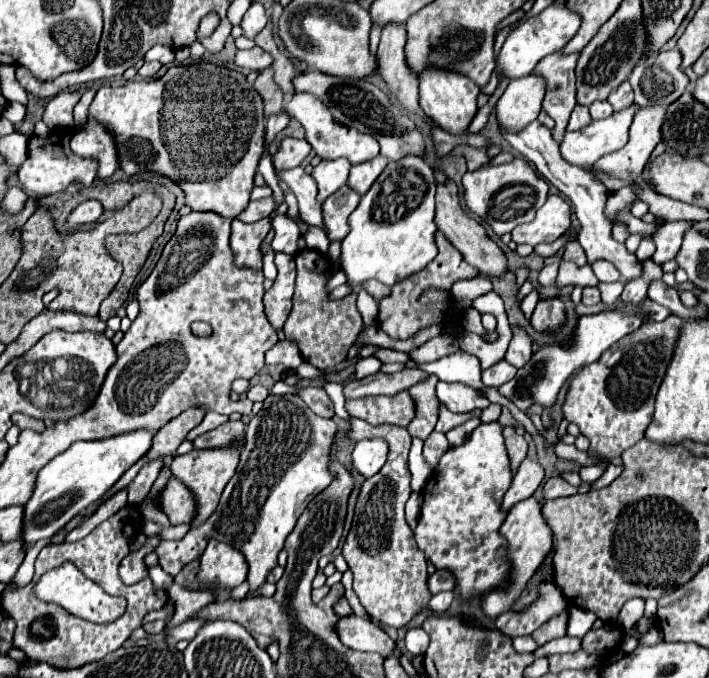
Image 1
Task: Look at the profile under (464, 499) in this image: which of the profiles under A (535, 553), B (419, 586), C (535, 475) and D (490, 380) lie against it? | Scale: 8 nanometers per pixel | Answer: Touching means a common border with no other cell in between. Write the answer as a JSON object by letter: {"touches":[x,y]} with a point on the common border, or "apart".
{"A":{"touches":[506,556]},"B":{"touches":[419,547]},"C":{"touches":[503,496]},"D":"apart"}

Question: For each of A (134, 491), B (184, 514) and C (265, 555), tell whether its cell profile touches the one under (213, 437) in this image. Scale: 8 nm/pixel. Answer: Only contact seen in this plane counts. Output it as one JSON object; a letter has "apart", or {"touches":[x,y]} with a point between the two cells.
{"A":"apart","B":"apart","C":{"touches":[245,428]}}

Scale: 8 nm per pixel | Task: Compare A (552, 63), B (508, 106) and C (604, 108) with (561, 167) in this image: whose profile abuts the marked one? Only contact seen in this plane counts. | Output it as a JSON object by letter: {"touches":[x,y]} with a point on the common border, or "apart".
{"A":{"touches":[554,137]},"B":{"touches":[522,129]},"C":"apart"}

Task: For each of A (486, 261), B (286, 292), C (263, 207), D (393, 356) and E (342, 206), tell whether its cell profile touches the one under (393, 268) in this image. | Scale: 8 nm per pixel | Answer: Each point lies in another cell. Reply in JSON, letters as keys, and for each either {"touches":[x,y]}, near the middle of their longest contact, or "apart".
{"A":{"touches":[434,207]},"B":"apart","C":"apart","D":"apart","E":{"touches":[348,219]}}

